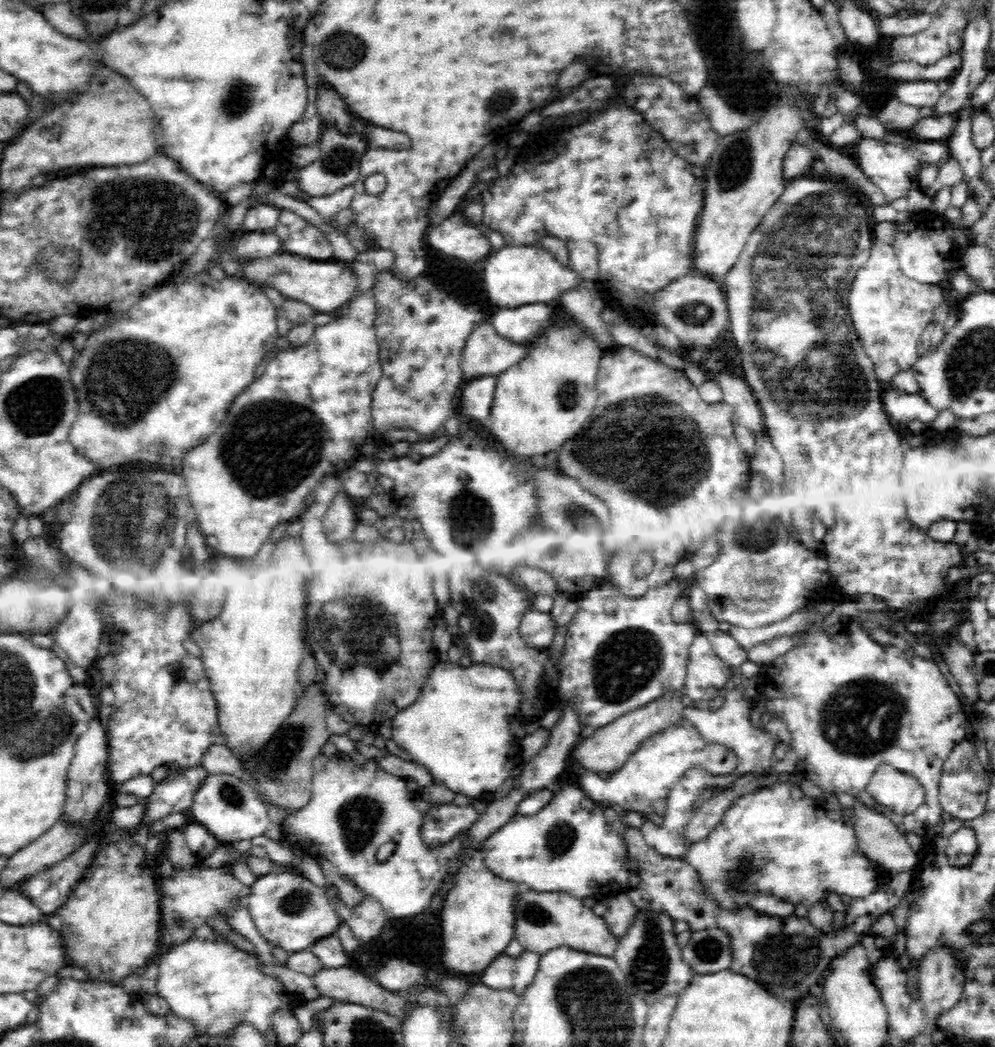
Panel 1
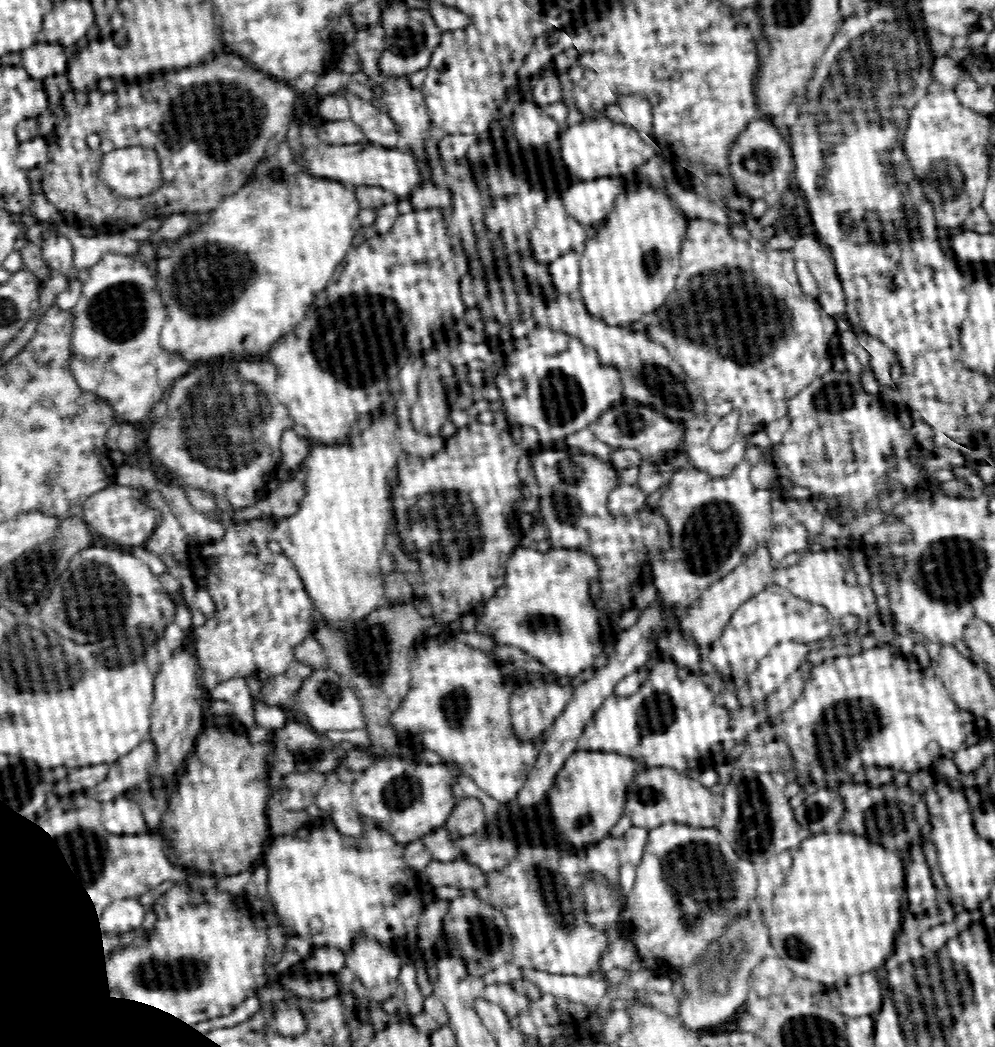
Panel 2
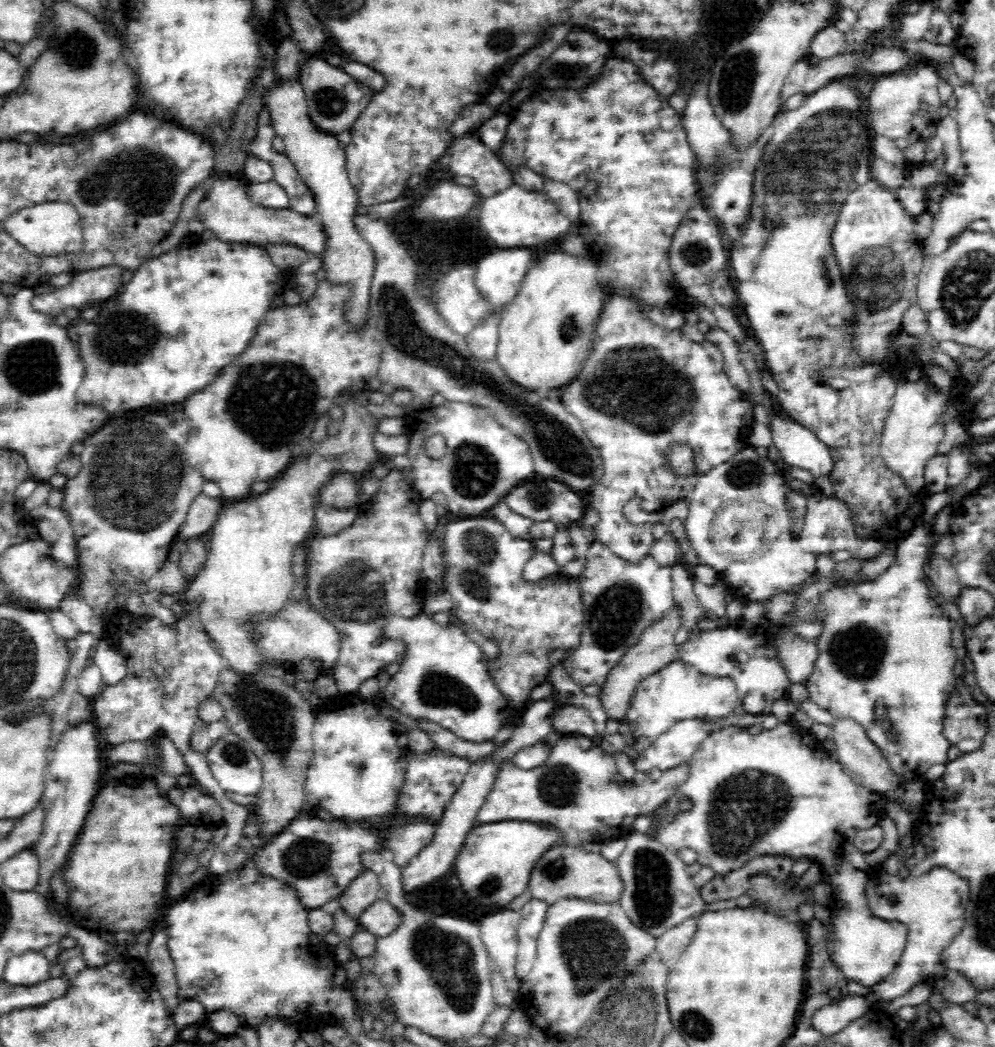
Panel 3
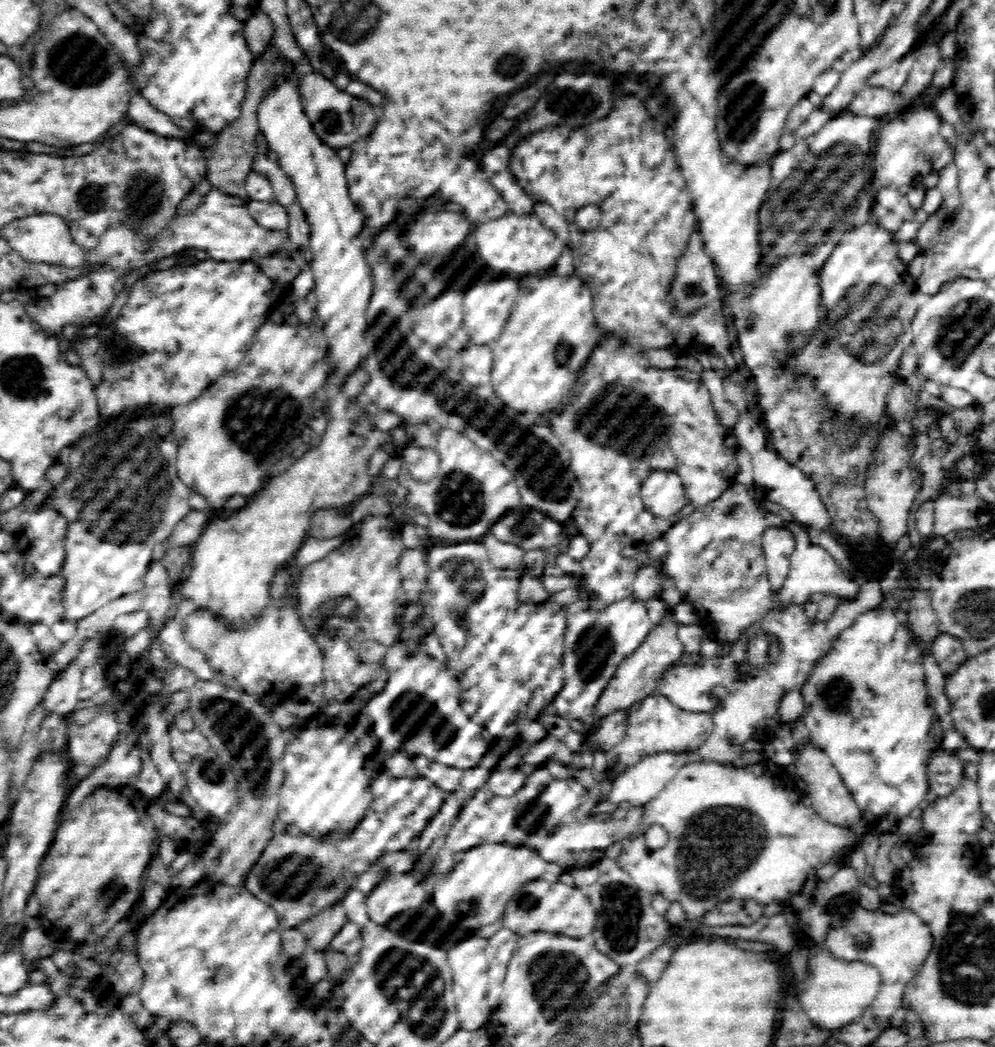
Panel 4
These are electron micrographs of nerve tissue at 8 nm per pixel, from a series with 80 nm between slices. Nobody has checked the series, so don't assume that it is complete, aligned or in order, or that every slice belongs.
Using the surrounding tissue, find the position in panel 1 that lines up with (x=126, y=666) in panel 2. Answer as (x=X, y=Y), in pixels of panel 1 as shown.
(x=33, y=756)

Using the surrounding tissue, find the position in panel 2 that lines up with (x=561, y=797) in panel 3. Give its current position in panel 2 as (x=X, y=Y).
(x=660, y=724)

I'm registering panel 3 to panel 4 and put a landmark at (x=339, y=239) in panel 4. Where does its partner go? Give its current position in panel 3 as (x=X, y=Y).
(x=344, y=217)

